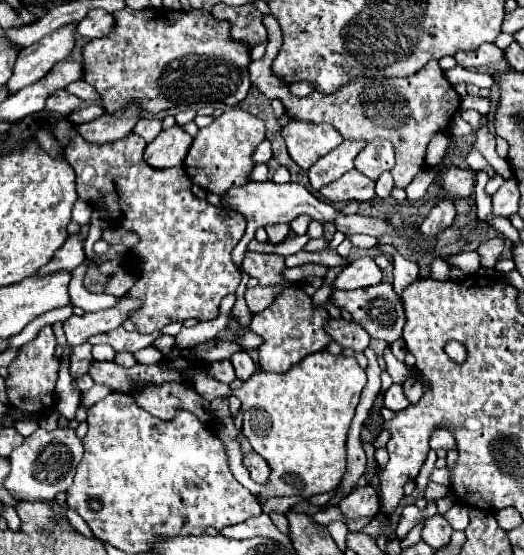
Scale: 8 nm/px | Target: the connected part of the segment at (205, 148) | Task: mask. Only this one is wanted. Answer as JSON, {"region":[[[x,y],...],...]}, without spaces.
{"region":[[[229,109],[221,117],[217,117],[209,127],[199,129],[185,159],[185,171],[195,185],[221,197],[229,187],[239,187],[247,183],[247,175],[253,169],[251,155],[255,147],[265,139],[263,121],[255,119],[255,131],[251,131],[249,117],[251,115],[241,109]]]}

